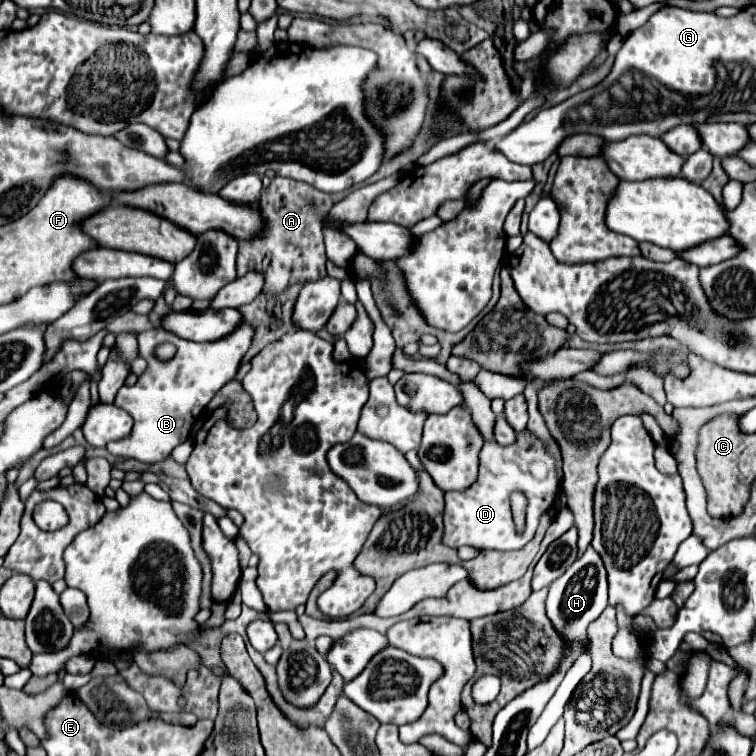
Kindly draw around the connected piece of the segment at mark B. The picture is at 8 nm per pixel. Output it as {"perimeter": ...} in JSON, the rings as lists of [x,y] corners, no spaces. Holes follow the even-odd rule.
{"perimeter":[[[247,323],[225,339],[213,343],[193,343],[163,329],[139,333],[139,353],[147,361],[147,369],[133,387],[121,387],[115,397],[115,405],[127,411],[135,419],[135,425],[127,439],[109,443],[107,451],[115,457],[143,463],[165,461],[171,451],[189,437],[191,425],[199,419],[213,395],[235,377],[239,361],[249,349],[251,339],[253,329]],[[161,343],[173,343],[177,347],[177,353],[169,361],[161,361],[155,355],[157,345]]]}

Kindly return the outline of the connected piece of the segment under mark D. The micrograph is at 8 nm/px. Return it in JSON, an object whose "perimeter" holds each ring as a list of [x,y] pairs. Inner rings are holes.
{"perimeter":[[[523,431],[517,433],[517,441],[511,447],[503,447],[495,441],[485,441],[479,461],[481,461],[479,479],[469,489],[445,493],[443,543],[447,547],[471,545],[475,549],[497,549],[497,551],[511,551],[525,547],[525,543],[529,543],[531,537],[535,535],[541,513],[551,509],[553,505],[553,495],[559,487],[555,473],[555,459],[547,453],[543,443],[531,431]],[[517,489],[523,491],[529,501],[527,527],[523,535],[515,533],[509,507],[509,493]]]}

